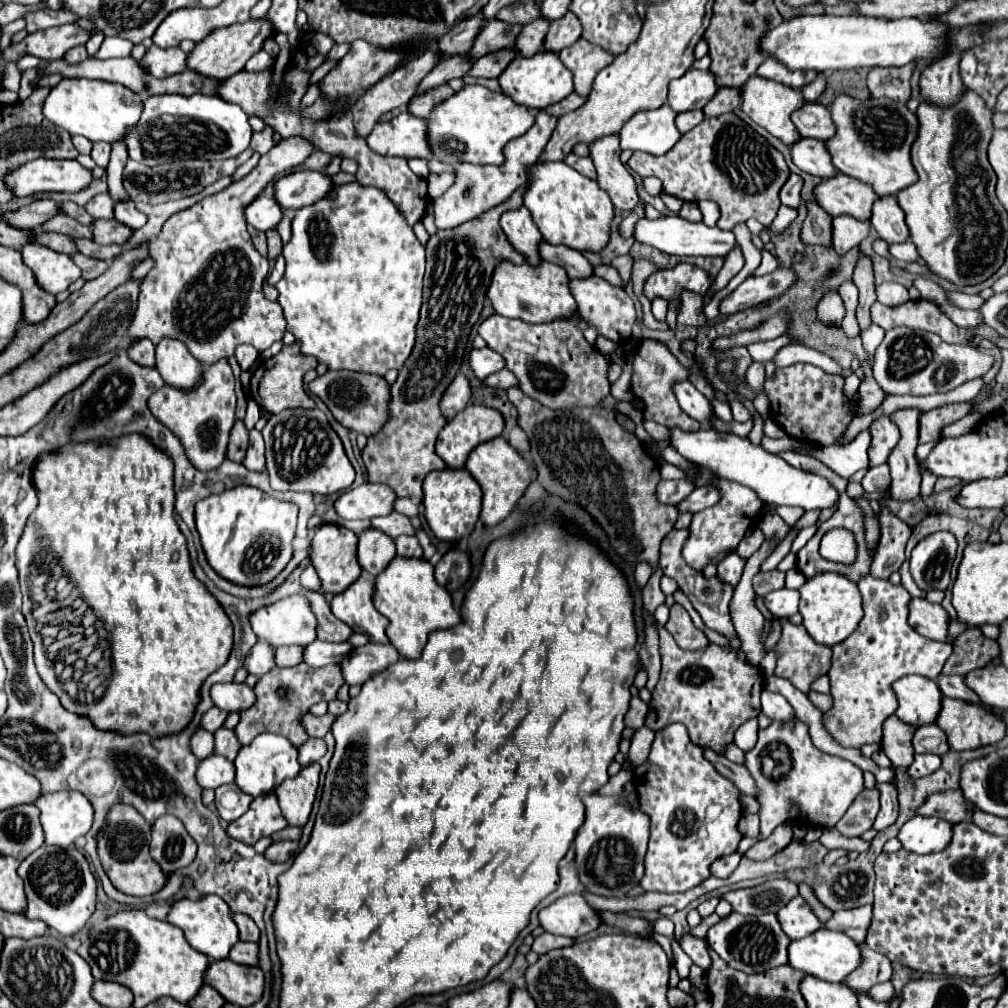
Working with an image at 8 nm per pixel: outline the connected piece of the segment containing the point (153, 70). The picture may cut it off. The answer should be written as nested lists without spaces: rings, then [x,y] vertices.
[[[152,45],[150,49],[146,49],[140,65],[152,77],[168,77],[186,69],[186,53],[180,47],[162,49],[158,45]]]

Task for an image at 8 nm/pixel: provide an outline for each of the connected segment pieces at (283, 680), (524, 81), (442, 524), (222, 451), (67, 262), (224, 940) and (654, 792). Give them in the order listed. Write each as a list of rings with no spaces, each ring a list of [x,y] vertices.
[[[300,663],[296,667],[280,669],[276,667],[272,673],[266,673],[260,677],[260,681],[254,687],[254,693],[258,697],[256,705],[252,709],[246,709],[240,713],[240,723],[236,727],[238,741],[242,745],[248,745],[256,735],[260,733],[278,733],[290,739],[294,747],[300,747],[308,741],[308,733],[302,727],[302,717],[310,711],[312,705],[320,701],[332,701],[336,699],[338,687],[344,683],[340,665],[328,665],[322,669],[314,669],[306,663]]]
[[[542,51],[542,53],[536,53],[534,57],[528,57],[528,59],[514,57],[498,81],[502,85],[502,91],[510,99],[514,99],[518,105],[524,105],[524,107],[530,107],[536,111],[546,109],[546,107],[562,101],[570,93],[574,93],[572,73],[558,59],[558,53],[552,53],[552,51]]]
[[[464,467],[432,471],[424,479],[424,507],[426,507],[426,521],[438,539],[462,541],[472,533],[478,521],[482,507],[482,489]]]
[[[220,359],[216,365],[204,367],[204,381],[200,389],[184,393],[166,385],[148,399],[148,409],[152,411],[152,415],[178,437],[188,461],[200,471],[214,471],[226,459],[228,433],[236,421],[234,407],[234,375],[226,359]]]
[[[38,243],[26,245],[22,249],[22,259],[28,267],[34,269],[40,287],[54,295],[66,291],[70,283],[74,283],[82,275],[80,267],[68,255],[56,253],[50,247]]]
[[[202,895],[198,901],[192,901],[192,899],[174,901],[170,907],[170,913],[166,915],[166,921],[180,927],[184,931],[188,943],[196,951],[208,955],[210,959],[226,959],[232,945],[238,941],[236,923],[230,917],[230,909],[216,895]]]
[[[676,723],[656,733],[652,751],[648,759],[634,769],[632,781],[636,785],[640,809],[650,817],[650,841],[644,861],[646,871],[644,877],[640,879],[640,887],[644,891],[662,891],[662,893],[688,891],[710,877],[708,869],[714,863],[714,859],[736,851],[742,839],[742,833],[738,831],[738,821],[742,817],[742,805],[740,805],[742,793],[732,781],[720,775],[714,769],[714,765],[704,757],[704,751],[690,741],[684,725]]]

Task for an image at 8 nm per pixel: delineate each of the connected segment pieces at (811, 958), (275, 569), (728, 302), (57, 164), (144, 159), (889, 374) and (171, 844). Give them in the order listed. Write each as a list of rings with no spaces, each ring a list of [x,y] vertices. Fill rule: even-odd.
[[[824,927],[818,929],[816,933],[800,939],[800,941],[792,941],[788,953],[790,953],[790,961],[788,963],[794,969],[800,969],[806,975],[816,975],[818,979],[832,981],[832,983],[842,983],[862,963],[862,953],[860,953],[860,945],[858,943],[854,943],[844,933],[828,931]]]
[[[246,485],[206,497],[196,505],[196,527],[198,527],[202,547],[204,547],[210,567],[226,581],[244,585],[244,587],[262,587],[262,585],[270,583],[272,579],[276,579],[276,575],[288,565],[288,561],[292,559],[292,553],[294,553],[292,539],[296,533],[296,517],[298,517],[296,505],[278,501],[278,499],[270,497],[268,493],[246,487]]]
[[[778,267],[770,275],[748,277],[728,299],[722,301],[720,313],[738,313],[742,309],[764,303],[772,297],[778,297],[786,293],[796,283],[796,279],[798,275],[794,273],[794,269],[788,269],[788,267],[784,269]]]
[[[40,157],[12,169],[4,177],[12,197],[36,193],[78,193],[92,183],[92,173],[78,161],[56,161]]]
[[[152,95],[146,99],[140,125],[124,139],[132,161],[160,165],[164,161],[206,159],[220,161],[248,149],[252,127],[240,105],[232,105],[216,95]]]
[[[896,327],[888,329],[878,345],[872,373],[886,395],[932,395],[982,377],[992,365],[994,357],[972,345],[952,345],[944,343],[936,333]]]
[[[164,815],[152,825],[150,855],[164,873],[174,873],[194,861],[196,843],[190,839],[180,819]]]

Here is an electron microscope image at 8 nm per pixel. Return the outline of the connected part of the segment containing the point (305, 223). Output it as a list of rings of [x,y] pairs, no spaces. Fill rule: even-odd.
[[[360,183],[338,185],[332,197],[312,207],[298,209],[292,221],[292,239],[284,245],[282,255],[286,259],[286,269],[276,283],[280,293],[278,303],[288,321],[288,331],[300,343],[302,355],[316,357],[318,363],[324,363],[332,371],[348,369],[380,377],[404,365],[414,347],[418,311],[423,301],[426,255],[412,227],[380,189]]]

